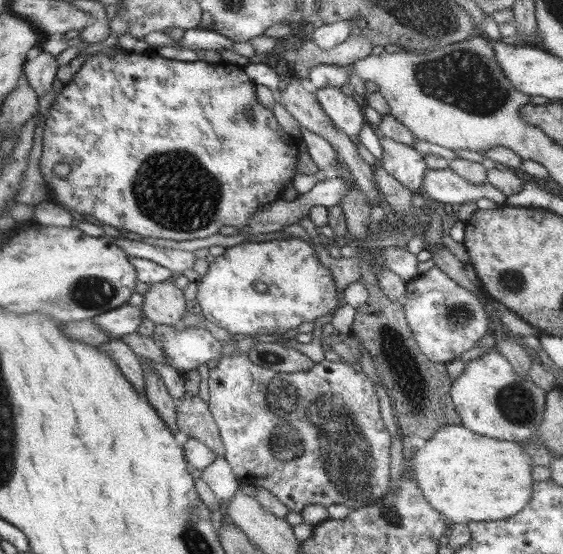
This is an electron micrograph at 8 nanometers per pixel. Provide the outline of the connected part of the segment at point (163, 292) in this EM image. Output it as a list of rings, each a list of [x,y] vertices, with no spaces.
[[[172,282],[153,283],[143,295],[142,312],[155,324],[181,325],[187,302],[184,290]]]

